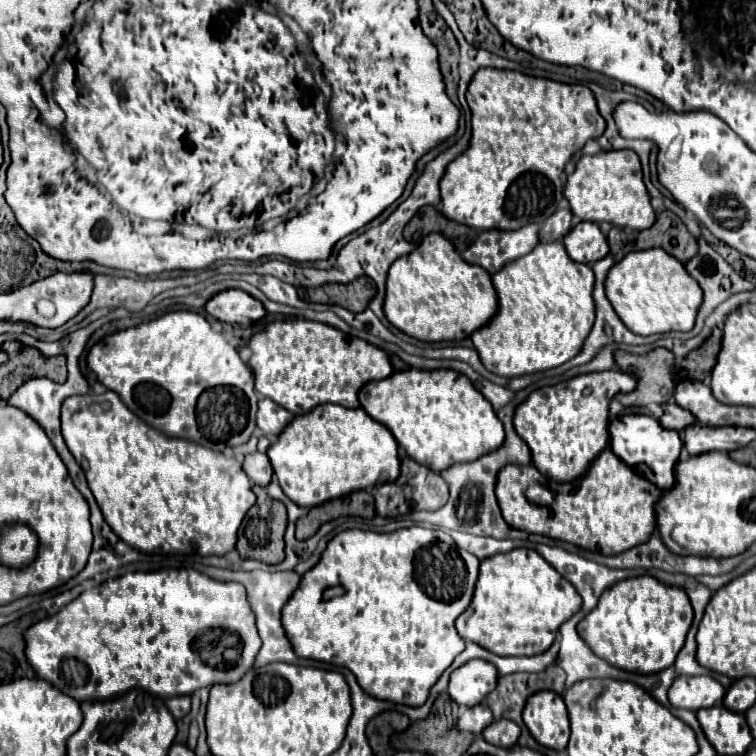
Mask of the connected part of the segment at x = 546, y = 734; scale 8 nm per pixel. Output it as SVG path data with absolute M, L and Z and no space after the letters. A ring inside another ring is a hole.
M556 691L534 693L524 707L524 723L532 737L550 749L566 749L570 737L570 723L566 705Z

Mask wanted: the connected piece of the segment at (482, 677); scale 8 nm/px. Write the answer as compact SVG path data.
M472 659L452 671L448 693L452 701L460 707L474 707L486 699L486 695L496 687L498 671L494 665L482 659Z

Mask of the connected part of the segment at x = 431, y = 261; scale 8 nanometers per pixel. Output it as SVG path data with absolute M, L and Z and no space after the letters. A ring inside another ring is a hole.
M430 233L406 257L390 265L384 315L386 319L420 341L454 341L470 337L496 313L498 299L490 273L466 263L442 233Z

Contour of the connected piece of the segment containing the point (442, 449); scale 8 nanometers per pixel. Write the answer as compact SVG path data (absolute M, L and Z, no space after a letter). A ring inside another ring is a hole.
M406 369L392 373L386 379L370 381L360 389L360 407L378 423L388 427L396 437L398 445L406 451L406 455L432 471L442 471L454 463L474 461L494 449L498 449L504 441L504 427L496 417L492 405L474 389L466 375L452 369Z

